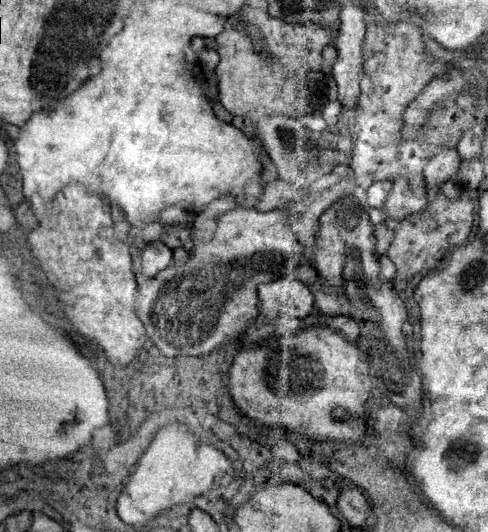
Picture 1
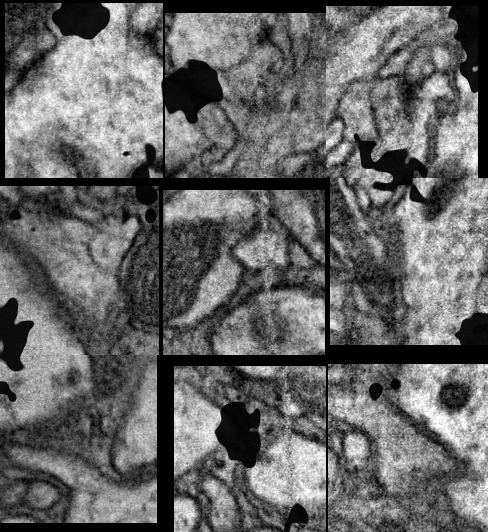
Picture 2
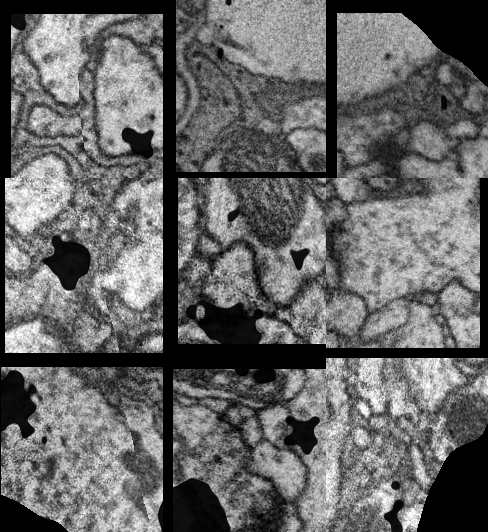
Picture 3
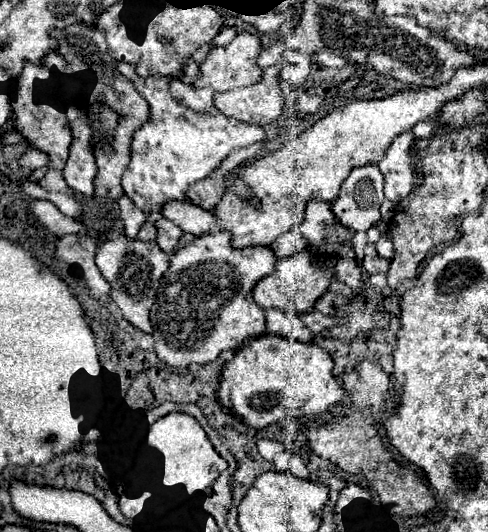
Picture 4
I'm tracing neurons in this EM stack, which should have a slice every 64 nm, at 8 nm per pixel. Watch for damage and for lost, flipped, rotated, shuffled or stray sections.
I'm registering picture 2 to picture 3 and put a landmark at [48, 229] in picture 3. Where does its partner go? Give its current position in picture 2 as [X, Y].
[318, 434]

